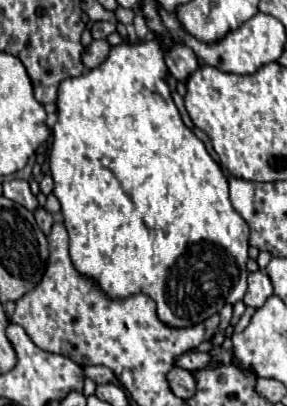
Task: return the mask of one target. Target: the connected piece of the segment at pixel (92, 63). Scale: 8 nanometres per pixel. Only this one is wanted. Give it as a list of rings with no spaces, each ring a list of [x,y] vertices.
[[[93,40],[85,50],[83,50],[83,56],[81,56],[81,62],[87,70],[99,66],[99,62],[103,62],[103,58],[107,58],[107,50],[109,50],[109,44],[107,40]]]

